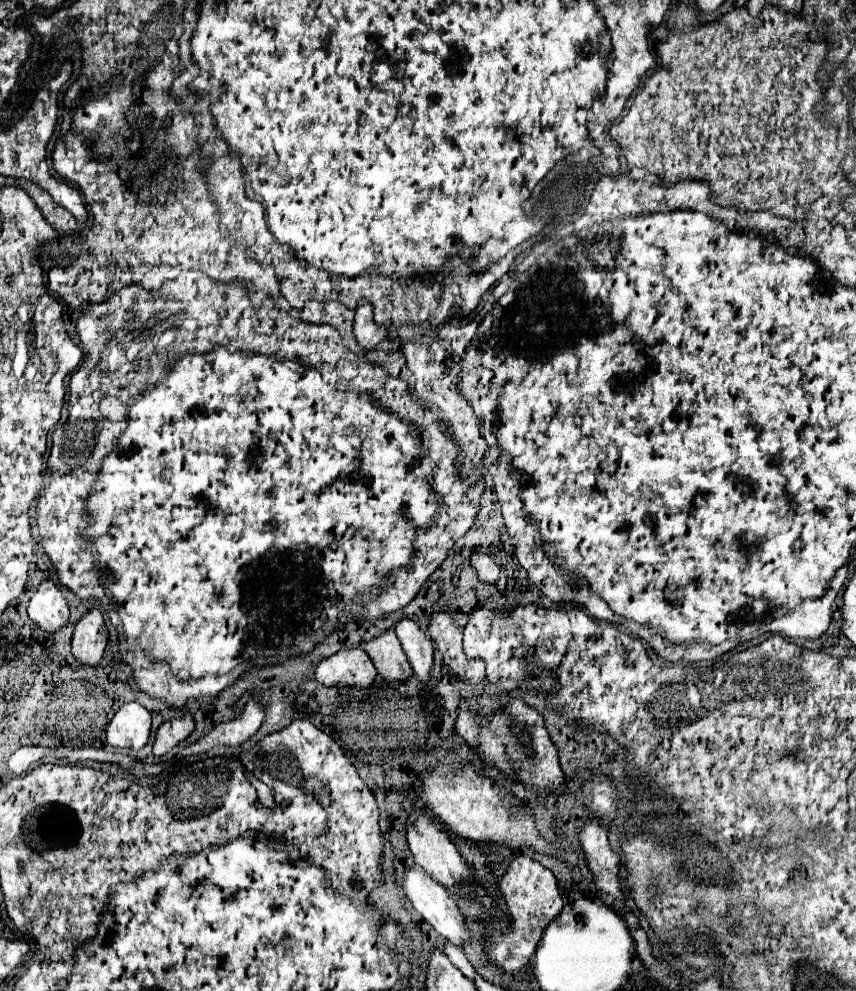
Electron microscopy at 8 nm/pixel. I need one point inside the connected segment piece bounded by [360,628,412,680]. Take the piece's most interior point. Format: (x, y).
(385, 651)

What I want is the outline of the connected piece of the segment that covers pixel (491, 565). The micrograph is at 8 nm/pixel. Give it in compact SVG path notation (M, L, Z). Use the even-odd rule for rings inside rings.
M476 550L472 554L472 566L478 570L478 578L488 584L496 584L500 578L500 564L496 562L496 556L490 552Z

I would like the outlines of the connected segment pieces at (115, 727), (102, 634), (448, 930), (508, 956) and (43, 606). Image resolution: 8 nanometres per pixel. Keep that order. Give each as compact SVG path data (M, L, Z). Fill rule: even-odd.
M138 702L124 704L108 724L106 742L116 748L140 750L150 736L150 712Z
M90 608L74 626L72 654L76 660L88 666L96 666L108 644L108 628L98 608Z
M406 864L404 866L404 894L410 900L410 904L414 906L414 910L440 934L444 936L450 944L454 946L462 946L464 942L468 942L470 934L464 926L464 916L458 912L456 900L448 894L448 890L444 886L440 886L428 872L422 872L422 868L418 868L416 864Z
M516 856L508 870L498 878L498 890L502 892L508 914L510 914L510 932L486 932L484 934L484 950L488 960L504 972L516 972L524 968L530 956L536 952L536 946L542 938L546 926L560 914L564 900L560 896L554 874L528 856Z
M44 578L30 598L28 616L46 632L56 632L66 624L68 602L62 594L62 588L52 578Z

